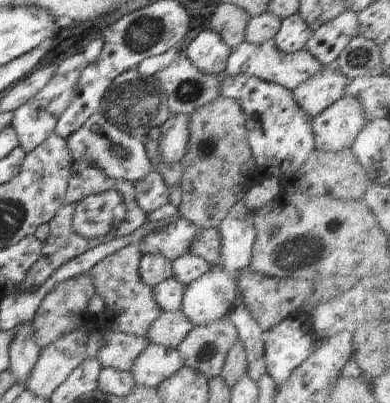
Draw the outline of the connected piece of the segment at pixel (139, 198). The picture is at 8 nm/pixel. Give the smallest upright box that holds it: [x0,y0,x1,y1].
[132,171,170,214]

